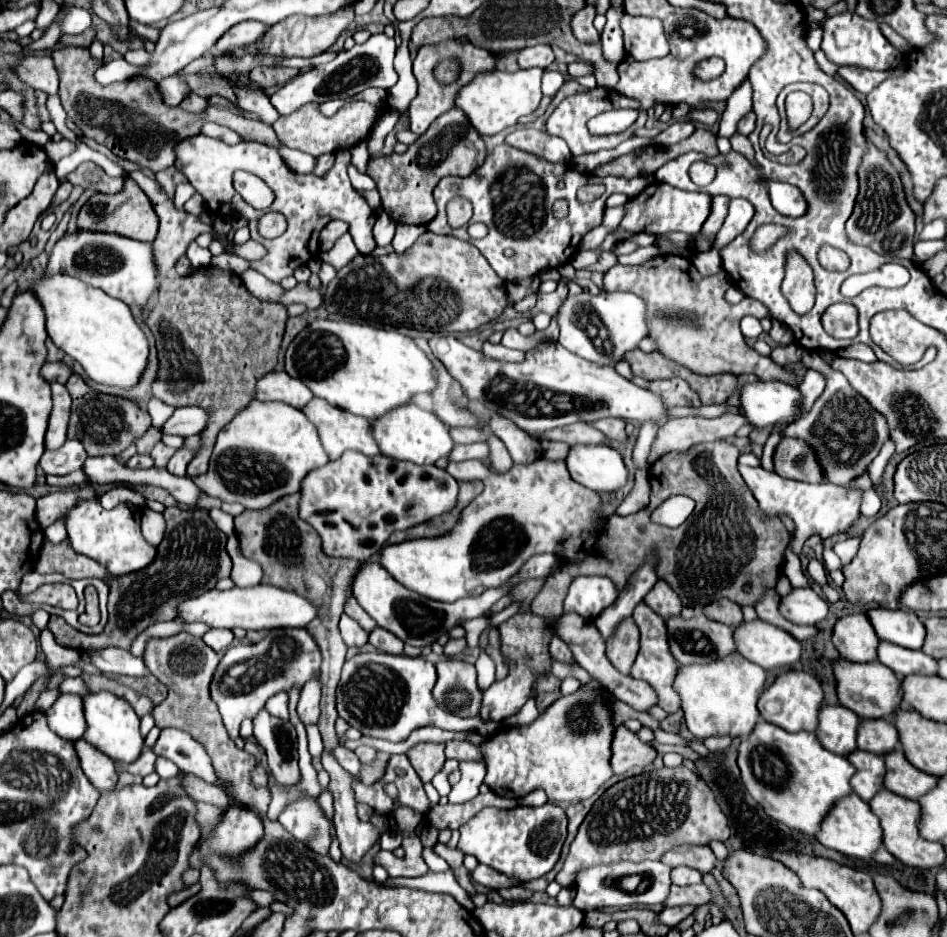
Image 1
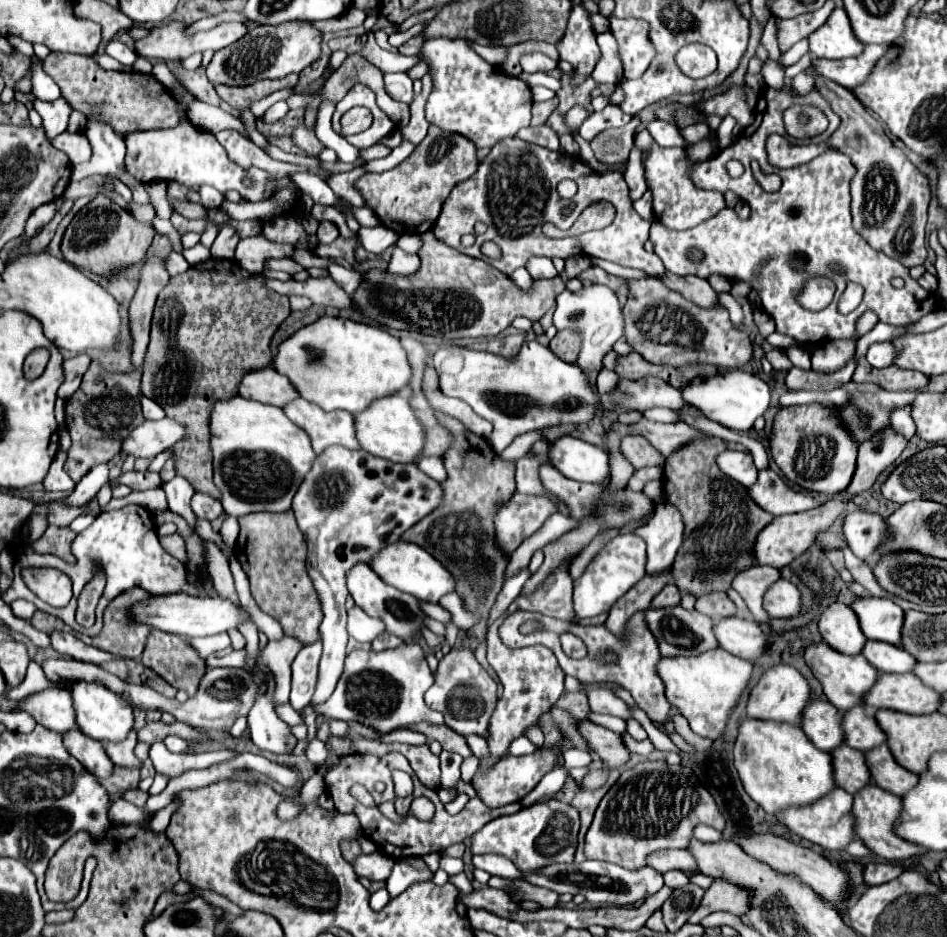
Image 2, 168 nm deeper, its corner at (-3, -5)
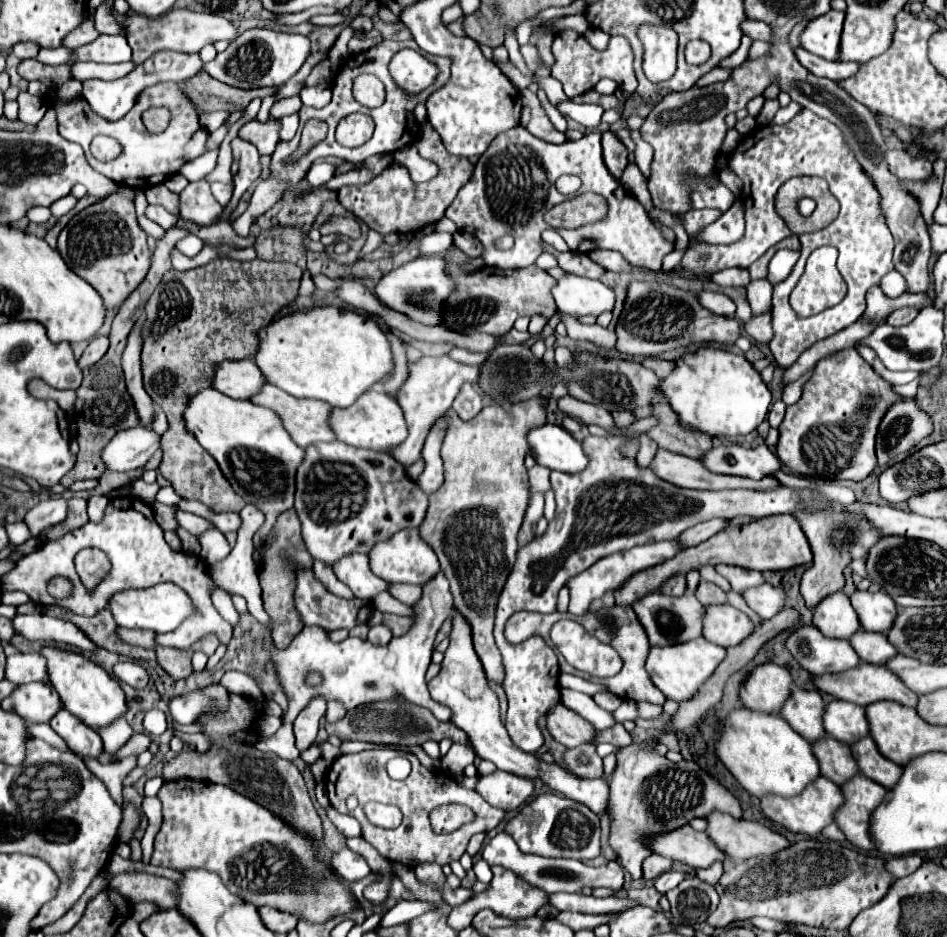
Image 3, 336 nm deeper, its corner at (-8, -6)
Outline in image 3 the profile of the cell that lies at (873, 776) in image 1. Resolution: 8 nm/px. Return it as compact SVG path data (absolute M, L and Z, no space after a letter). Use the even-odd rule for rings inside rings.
M826 736L826 740L818 740L818 744L812 744L812 748L814 748L814 756L818 756L818 766L822 776L836 782L838 786L850 780L858 772L850 748L834 740L832 736Z

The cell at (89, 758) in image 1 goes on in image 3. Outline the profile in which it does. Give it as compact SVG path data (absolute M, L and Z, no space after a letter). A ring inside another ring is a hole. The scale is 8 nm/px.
M62 708L62 712L58 712L58 716L54 716L54 720L50 720L50 726L80 756L92 756L92 758L100 756L102 740L98 736L98 732L92 730L90 726L82 724L82 720L78 720L74 714L70 714Z

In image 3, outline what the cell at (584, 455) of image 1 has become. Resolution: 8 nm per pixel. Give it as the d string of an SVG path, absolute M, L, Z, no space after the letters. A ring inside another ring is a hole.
M542 424L528 432L530 454L536 464L560 472L580 472L586 468L586 454L582 444L556 424Z

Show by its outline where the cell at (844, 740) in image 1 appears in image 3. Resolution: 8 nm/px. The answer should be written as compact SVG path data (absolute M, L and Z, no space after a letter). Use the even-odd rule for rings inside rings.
M794 688L794 692L790 692L790 700L786 700L780 712L780 716L810 742L826 734L822 726L822 714L824 714L824 700L820 692L802 688Z

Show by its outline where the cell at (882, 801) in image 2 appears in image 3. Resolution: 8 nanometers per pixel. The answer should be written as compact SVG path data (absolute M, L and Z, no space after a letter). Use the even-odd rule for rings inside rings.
M856 774L854 778L848 780L848 784L840 788L842 794L846 796L846 804L842 804L838 812L834 812L836 816L834 822L844 832L848 842L864 850L876 850L870 840L868 826L870 826L870 814L884 800L886 788L878 786L878 782L862 774Z

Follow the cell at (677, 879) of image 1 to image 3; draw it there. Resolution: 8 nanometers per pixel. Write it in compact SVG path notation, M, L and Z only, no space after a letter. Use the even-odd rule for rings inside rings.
M670 870L670 872L666 872L666 874L662 874L662 876L656 878L654 888L656 888L660 894L666 894L668 890L676 888L682 880L684 880L684 874L682 874L682 872L678 872L678 870Z

